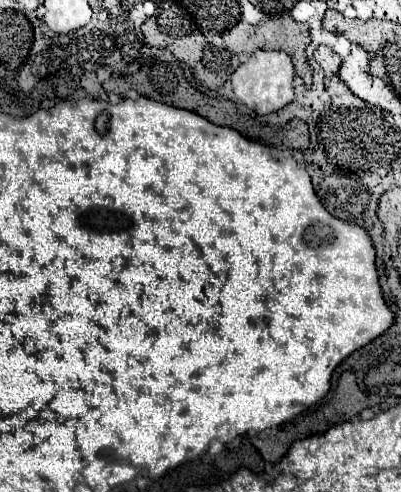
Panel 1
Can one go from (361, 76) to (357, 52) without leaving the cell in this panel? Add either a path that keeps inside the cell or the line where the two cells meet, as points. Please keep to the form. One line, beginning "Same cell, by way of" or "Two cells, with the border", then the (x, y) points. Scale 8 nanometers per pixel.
Same cell, by way of (356, 74)

